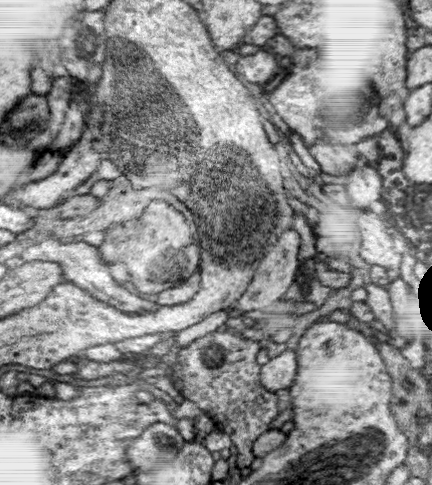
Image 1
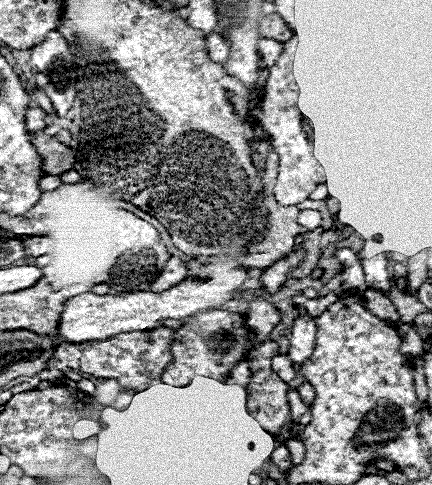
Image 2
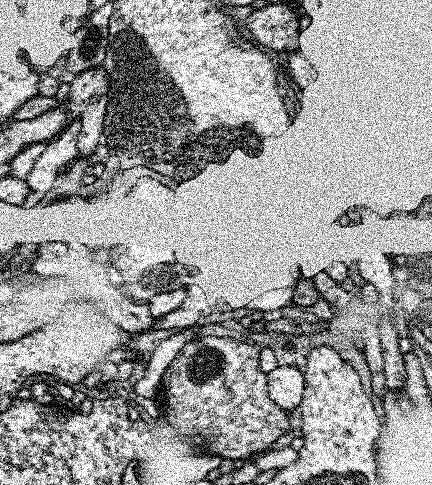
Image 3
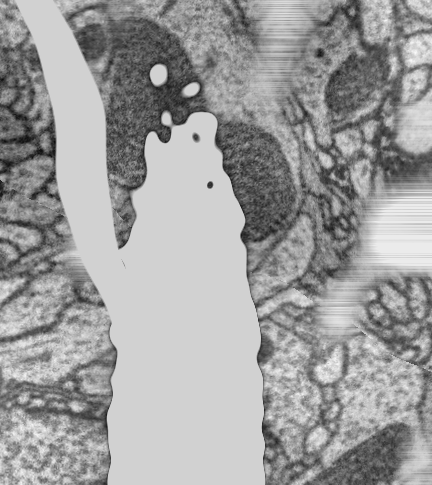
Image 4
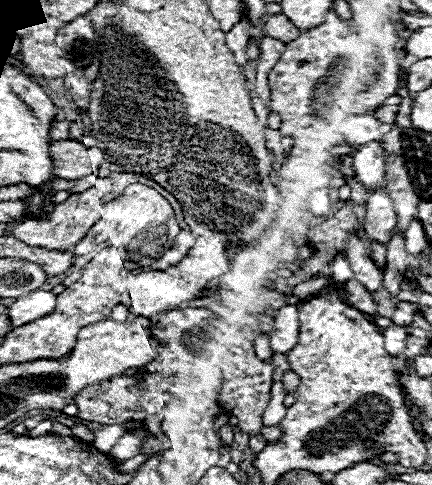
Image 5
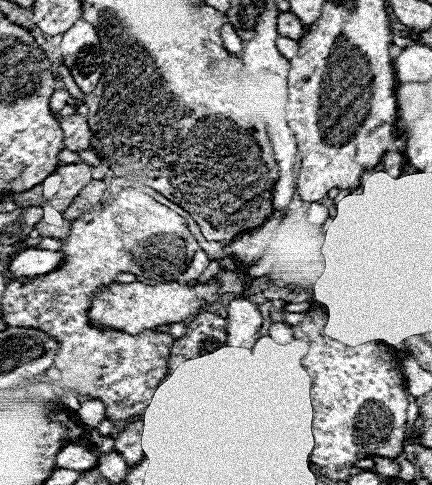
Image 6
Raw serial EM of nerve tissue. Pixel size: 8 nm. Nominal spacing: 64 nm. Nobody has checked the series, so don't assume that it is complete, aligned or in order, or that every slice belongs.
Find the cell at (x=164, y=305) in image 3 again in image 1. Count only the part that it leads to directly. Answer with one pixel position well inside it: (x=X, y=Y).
(x=180, y=295)

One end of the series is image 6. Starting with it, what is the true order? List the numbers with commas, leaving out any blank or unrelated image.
6, 2, 5, 4, 1, 3

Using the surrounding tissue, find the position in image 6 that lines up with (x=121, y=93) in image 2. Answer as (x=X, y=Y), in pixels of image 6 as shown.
(x=144, y=73)

